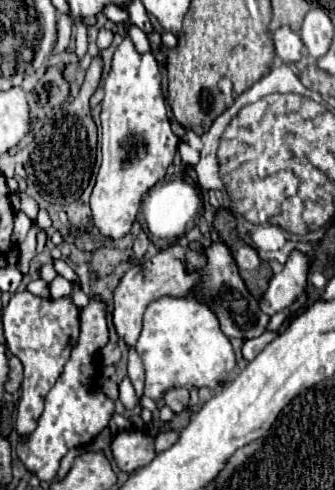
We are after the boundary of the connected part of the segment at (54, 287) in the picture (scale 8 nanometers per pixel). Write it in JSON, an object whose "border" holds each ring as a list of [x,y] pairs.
{"border":[[[56,276],[50,282],[50,294],[52,294],[52,298],[64,298],[64,296],[70,296],[70,292],[72,292],[72,284],[66,278]]]}

